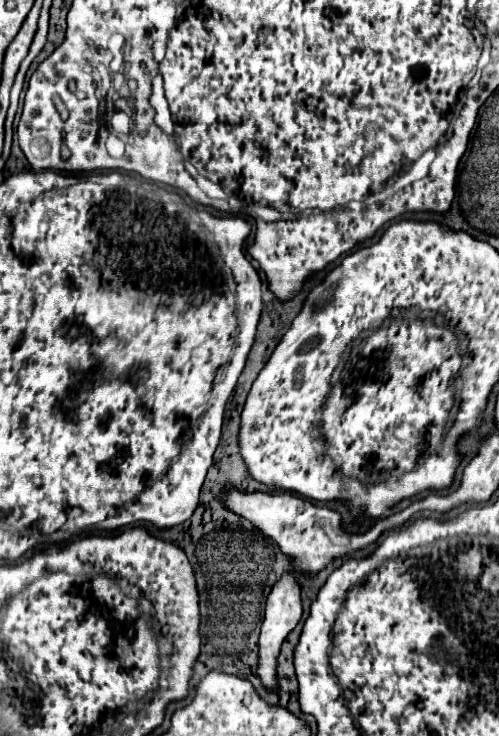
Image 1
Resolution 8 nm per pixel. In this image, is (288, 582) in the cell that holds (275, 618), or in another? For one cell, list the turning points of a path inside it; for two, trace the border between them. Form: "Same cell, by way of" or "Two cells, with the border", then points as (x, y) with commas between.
Same cell, by way of (278, 604)

